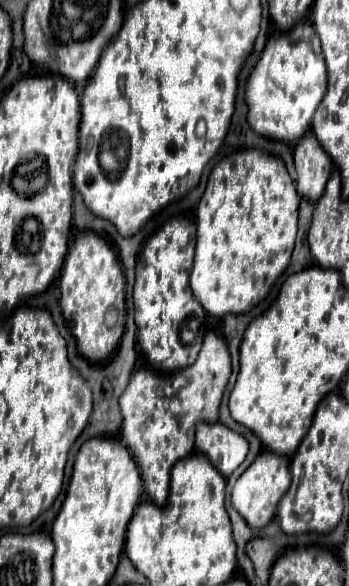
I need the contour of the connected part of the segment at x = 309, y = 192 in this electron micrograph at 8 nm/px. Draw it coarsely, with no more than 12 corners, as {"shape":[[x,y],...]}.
{"shape":[[313,133],[295,147],[297,193],[317,203],[333,173]]}

